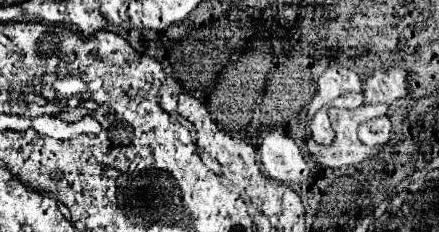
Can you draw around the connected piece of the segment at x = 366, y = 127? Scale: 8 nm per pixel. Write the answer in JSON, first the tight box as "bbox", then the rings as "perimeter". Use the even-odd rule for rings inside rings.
{"bbox":[358,117,390,147],"perimeter":[[[388,117],[372,119],[360,127],[358,135],[360,135],[360,141],[370,145],[370,147],[384,145],[390,139],[390,119]]]}

